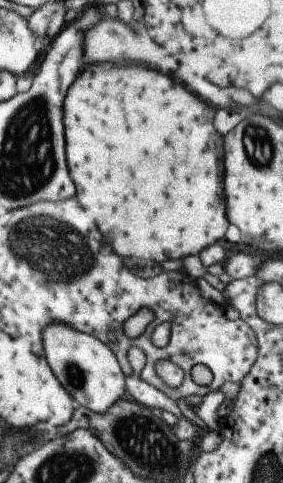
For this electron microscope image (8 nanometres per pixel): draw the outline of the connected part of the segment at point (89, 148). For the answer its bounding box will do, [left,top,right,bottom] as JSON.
[61,62,228,263]

